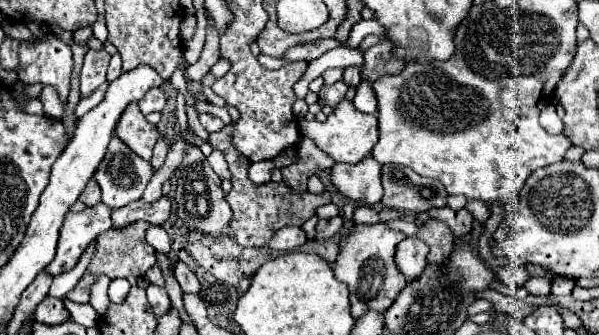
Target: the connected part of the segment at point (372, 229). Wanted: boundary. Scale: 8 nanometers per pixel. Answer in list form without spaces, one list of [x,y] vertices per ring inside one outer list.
[[[371,223],[349,227],[339,241],[341,251],[335,261],[335,277],[349,285],[353,317],[361,317],[361,313],[369,309],[385,313],[385,309],[389,309],[395,297],[403,291],[407,281],[395,265],[395,249],[403,239],[405,233],[387,227],[387,223]]]

